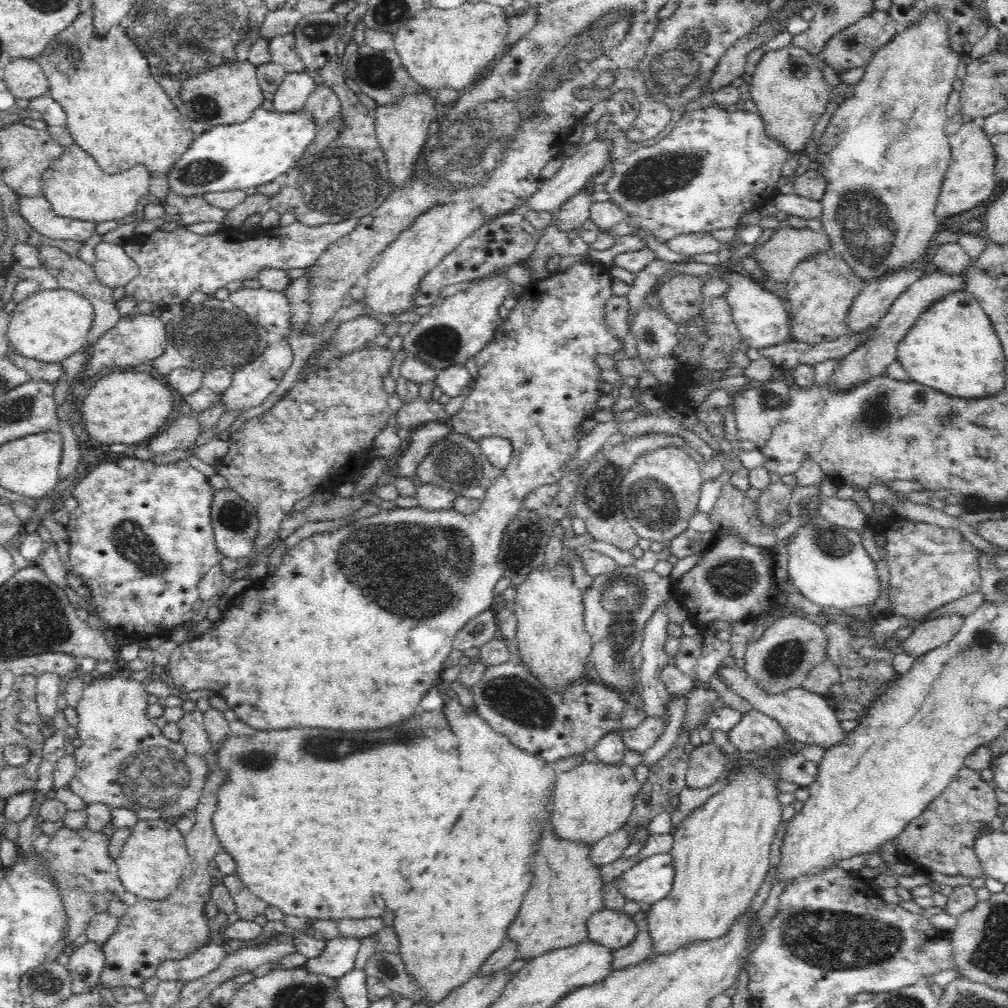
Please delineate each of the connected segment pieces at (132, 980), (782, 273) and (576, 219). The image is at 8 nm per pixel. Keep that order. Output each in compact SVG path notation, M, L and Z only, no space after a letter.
M212 769L206 779L198 804L191 814L194 826L183 836L189 861L184 867L178 888L166 898L138 897L137 901L130 905L124 915L118 919L115 931L101 946L105 955L105 964L98 977L98 986L110 990L122 988L122 986L142 990L144 982L156 976L158 966L167 961L189 958L199 950L198 948L208 944L210 924L204 908L211 900L213 884L210 880L215 875L214 858L222 849L214 832L212 814L216 810L216 791L223 780L223 772Z
M782 225L770 241L758 250L757 261L770 278L787 282L802 262L824 255L832 249L833 245L824 230Z
M588 186L562 204L558 214L555 214L555 222L562 230L580 230L582 224L591 218L591 209L595 204L592 193L591 186Z

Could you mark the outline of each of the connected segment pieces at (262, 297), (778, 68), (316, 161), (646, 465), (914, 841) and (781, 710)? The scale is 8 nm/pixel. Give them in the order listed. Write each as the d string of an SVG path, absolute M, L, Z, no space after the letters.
M264 287L231 292L229 301L253 317L269 335L269 343L280 343L287 340L291 333L288 299L276 290Z
M790 43L783 48L764 52L748 82L748 92L766 123L768 135L782 141L788 147L788 152L803 152L804 142L813 136L812 130L818 118L833 97L822 69L817 56Z
M333 59L324 68L317 70L323 78L325 86L332 89L341 104L339 112L341 127L337 137L320 152L308 154L304 160L298 162L297 166L290 168L281 180L280 192L270 195L270 200L268 200L268 205L272 211L279 215L292 213L296 217L296 221L302 225L321 226L322 224L342 222L354 218L362 219L372 210L379 208L392 192L392 188L388 184L387 162L383 150L380 148L380 143L375 137L375 111L368 111L358 101L355 92L348 88L342 77L342 69L339 64Z
M667 446L641 454L620 482L620 504L626 522L640 538L653 542L681 538L690 532L690 517L698 511L700 488L705 481L701 467L682 448Z
M963 766L948 786L928 803L926 810L893 838L897 860L914 865L916 874L939 872L948 876L983 876L974 846L978 836L995 818L998 806L992 785L980 779L977 770Z
M730 659L717 666L716 674L733 694L750 703L753 709L778 720L791 739L801 743L830 748L832 744L840 742L844 738L844 734L846 734L840 728L840 721L838 721L838 717L836 717L831 705L820 693L812 693L804 687L788 688L788 690L782 690L782 692L778 693L769 692L761 688L759 683L755 682L753 676L748 674L744 667L736 665Z

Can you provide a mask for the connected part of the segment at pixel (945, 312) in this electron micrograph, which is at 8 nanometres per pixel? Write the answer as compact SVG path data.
M966 289L931 302L896 346L896 358L912 381L958 397L983 397L1005 383L1004 353L991 320Z

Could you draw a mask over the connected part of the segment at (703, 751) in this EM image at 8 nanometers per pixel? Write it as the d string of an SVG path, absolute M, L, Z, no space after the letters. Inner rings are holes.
M713 742L696 748L689 756L685 786L690 790L712 786L730 768L724 761L728 756L721 752Z

